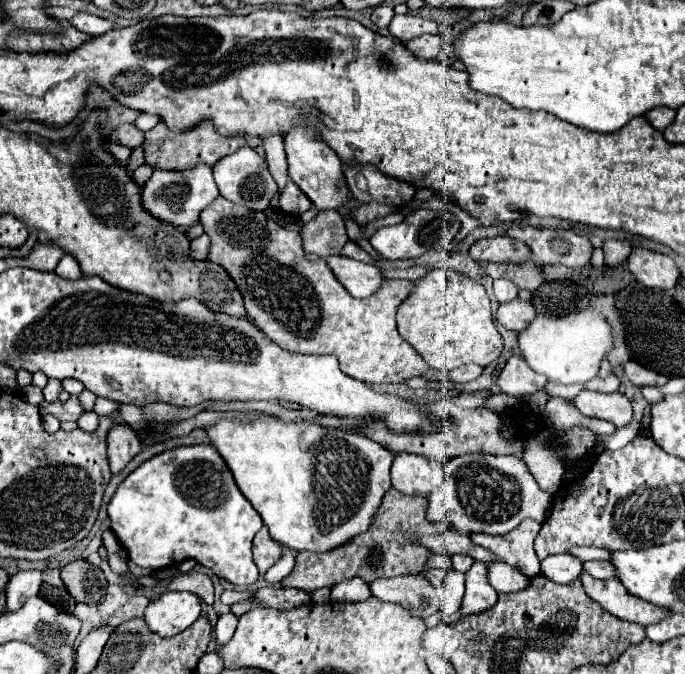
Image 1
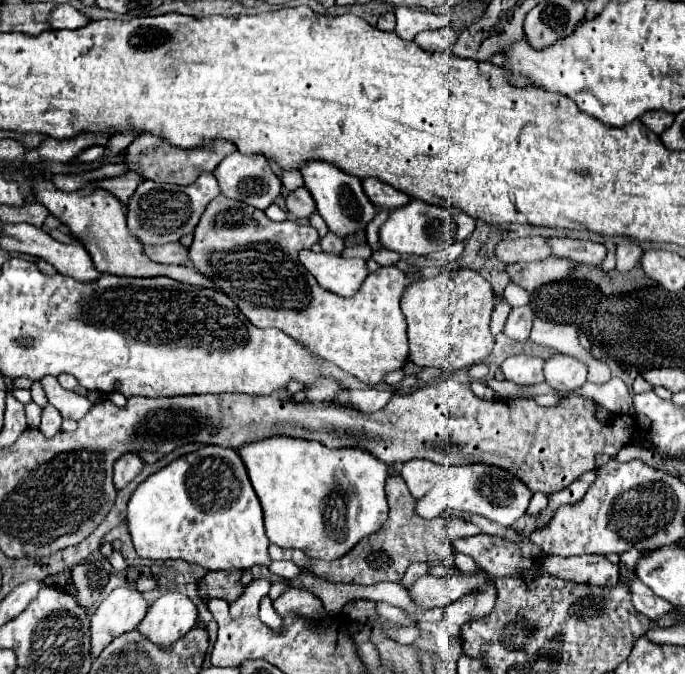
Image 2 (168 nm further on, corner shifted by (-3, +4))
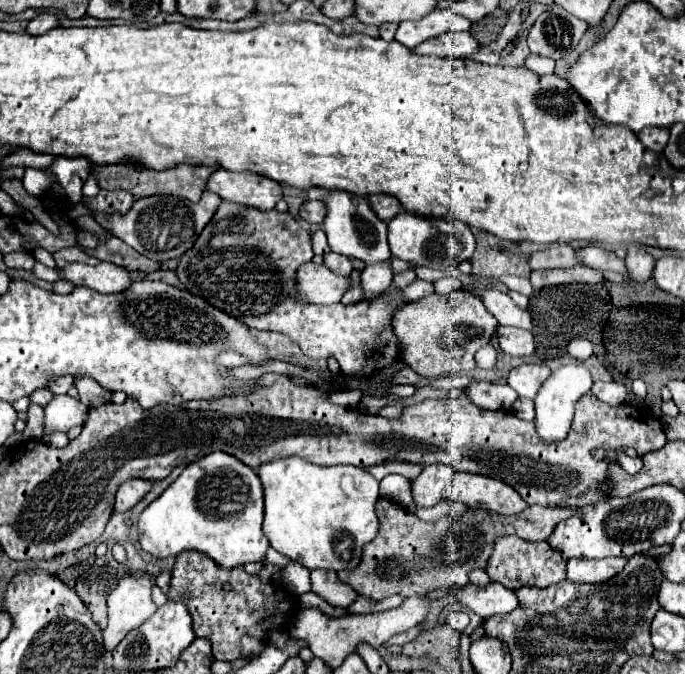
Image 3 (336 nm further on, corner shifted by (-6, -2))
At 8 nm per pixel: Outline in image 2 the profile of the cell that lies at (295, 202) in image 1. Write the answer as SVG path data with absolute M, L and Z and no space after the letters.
M303 186L289 192L289 196L285 198L285 206L293 218L307 218L315 212L315 200L311 198L309 190Z

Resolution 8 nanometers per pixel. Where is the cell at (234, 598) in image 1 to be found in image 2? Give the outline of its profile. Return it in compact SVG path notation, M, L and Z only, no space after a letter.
M269 596L264 597L261 600L261 609L259 609L259 618L260 620L269 626L272 630L275 630L275 632L281 632L283 630L283 620L282 618L276 614L273 605L272 600L269 598Z

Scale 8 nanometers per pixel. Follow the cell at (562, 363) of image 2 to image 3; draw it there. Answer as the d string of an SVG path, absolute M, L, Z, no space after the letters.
M566 364L550 374L548 382L544 382L544 386L538 390L534 398L534 406L536 406L534 424L536 424L536 434L540 436L540 440L550 444L550 442L560 442L568 436L568 430L572 426L574 406L578 398L590 390L590 386L592 386L592 376L582 364Z

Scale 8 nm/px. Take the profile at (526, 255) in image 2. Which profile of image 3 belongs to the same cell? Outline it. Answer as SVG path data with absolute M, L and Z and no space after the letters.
M554 244L548 250L534 252L528 258L528 264L532 270L548 270L548 268L572 268L578 266L578 254L576 248L570 244Z

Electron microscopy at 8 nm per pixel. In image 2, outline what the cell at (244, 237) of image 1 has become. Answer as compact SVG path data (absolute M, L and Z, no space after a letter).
M219 194L203 212L199 224L193 232L193 244L189 246L189 258L193 266L217 280L219 288L239 306L239 310L257 326L257 328L279 328L285 334L289 334L295 340L301 340L303 344L309 344L313 352L317 352L321 358L337 364L341 370L349 372L351 376L359 378L361 382L375 386L385 380L385 376L393 370L401 370L409 358L409 346L407 346L407 332L405 332L405 316L399 308L399 300L403 290L409 284L409 278L405 272L397 270L395 266L379 268L379 272L373 272L367 276L365 284L353 298L343 298L339 294L333 294L325 288L321 288L313 274L309 274L303 264L297 260L299 250L311 248L315 242L319 242L319 234L311 226L301 226L293 220L285 222L273 222L265 216L263 210L257 210L245 202L231 200L223 194Z

